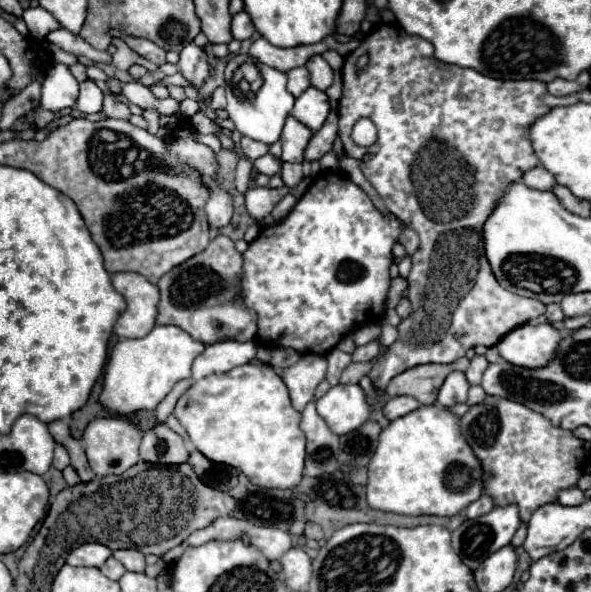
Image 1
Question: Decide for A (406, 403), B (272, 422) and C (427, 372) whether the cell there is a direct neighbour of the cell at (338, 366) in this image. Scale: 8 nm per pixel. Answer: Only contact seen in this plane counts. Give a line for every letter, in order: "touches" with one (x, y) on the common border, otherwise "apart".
A: apart
B: apart
C: apart

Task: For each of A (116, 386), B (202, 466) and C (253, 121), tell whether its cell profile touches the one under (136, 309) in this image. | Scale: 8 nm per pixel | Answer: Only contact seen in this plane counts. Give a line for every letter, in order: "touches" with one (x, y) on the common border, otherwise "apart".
A: touches (138, 337)
B: apart
C: apart

